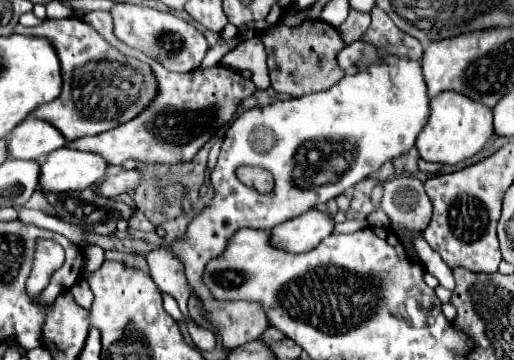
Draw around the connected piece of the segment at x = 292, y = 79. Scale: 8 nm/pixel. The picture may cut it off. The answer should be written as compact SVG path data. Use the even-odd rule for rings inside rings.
M306 20L306 22L302 22L294 28L286 26L286 24L278 24L278 26L272 26L268 32L264 32L260 40L262 40L262 44L268 52L268 70L270 70L272 88L276 92L284 92L284 94L290 94L292 98L296 98L296 96L304 96L304 94L310 94L310 92L326 90L326 88L334 86L344 76L344 72L336 64L336 54L346 44L344 44L342 36L338 34L338 30L324 20L314 20L314 22ZM314 24L318 26L316 28L318 32L314 30ZM284 50L290 50L290 54L302 54L304 64L300 66L300 70L292 70L290 66L280 62L280 58L284 56Z

